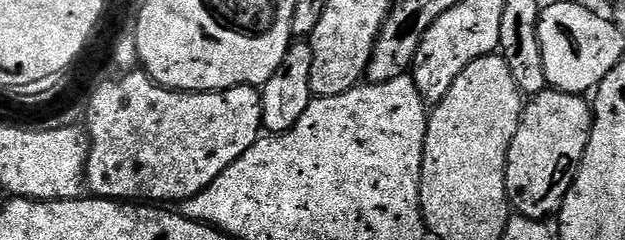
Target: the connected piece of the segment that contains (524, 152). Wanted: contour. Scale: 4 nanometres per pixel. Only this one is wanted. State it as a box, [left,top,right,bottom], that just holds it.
[506,87,594,220]

